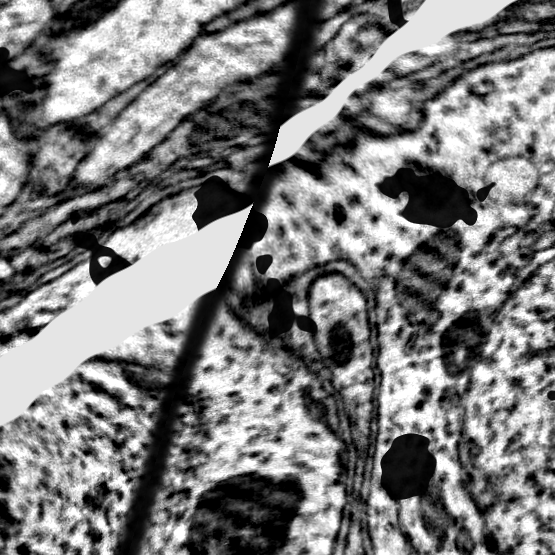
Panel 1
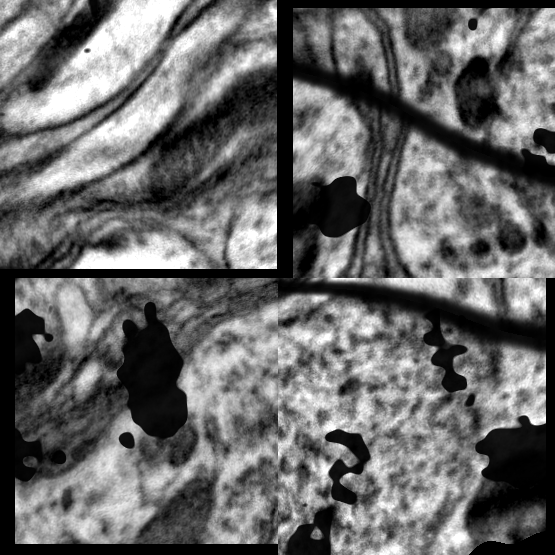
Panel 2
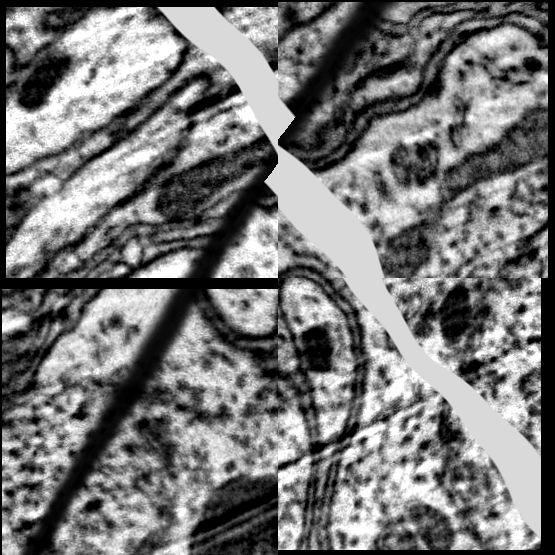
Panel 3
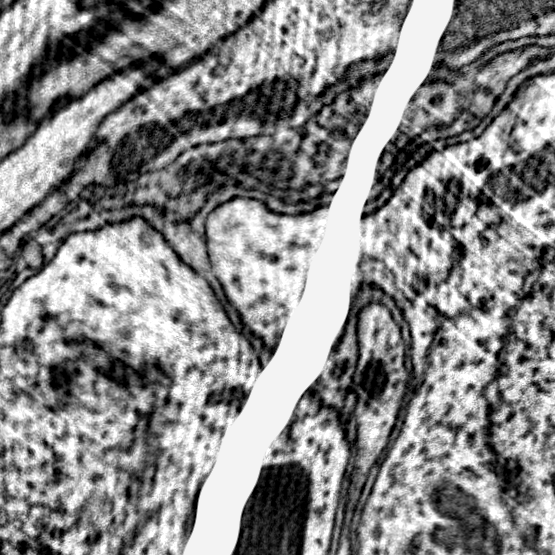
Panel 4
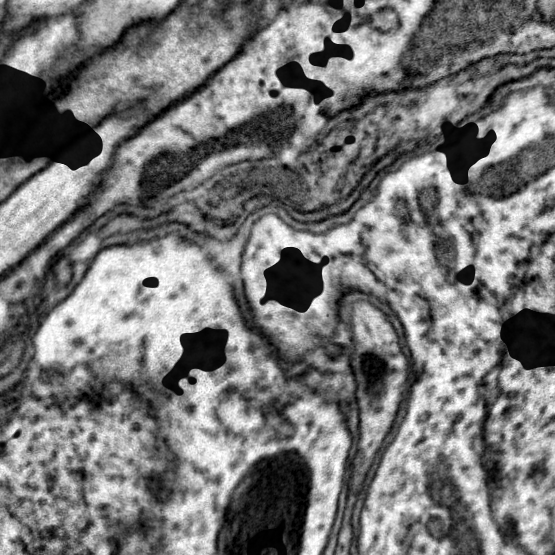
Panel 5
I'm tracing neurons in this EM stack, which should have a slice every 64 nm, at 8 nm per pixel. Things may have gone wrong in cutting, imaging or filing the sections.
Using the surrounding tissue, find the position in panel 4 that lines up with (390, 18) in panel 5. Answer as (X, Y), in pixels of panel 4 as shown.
(380, 0)

